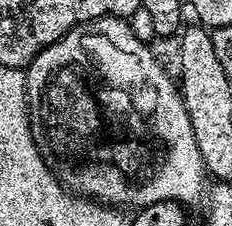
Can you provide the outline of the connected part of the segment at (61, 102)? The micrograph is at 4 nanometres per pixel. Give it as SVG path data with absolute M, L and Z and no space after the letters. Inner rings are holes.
M103 16L65 34L61 40L46 46L37 56L28 63L26 69L26 90L28 91L28 121L32 127L32 137L36 143L36 151L44 155L45 161L53 172L58 174L58 179L69 192L79 194L85 198L95 198L105 206L125 206L129 204L132 210L139 210L150 206L154 202L176 200L179 204L191 206L196 199L203 197L206 192L206 173L202 154L198 154L198 142L194 142L194 130L190 126L190 114L186 114L184 100L180 96L177 81L168 77L168 72L156 61L156 56L151 52L145 41L138 39L134 34L131 23L118 16Z

